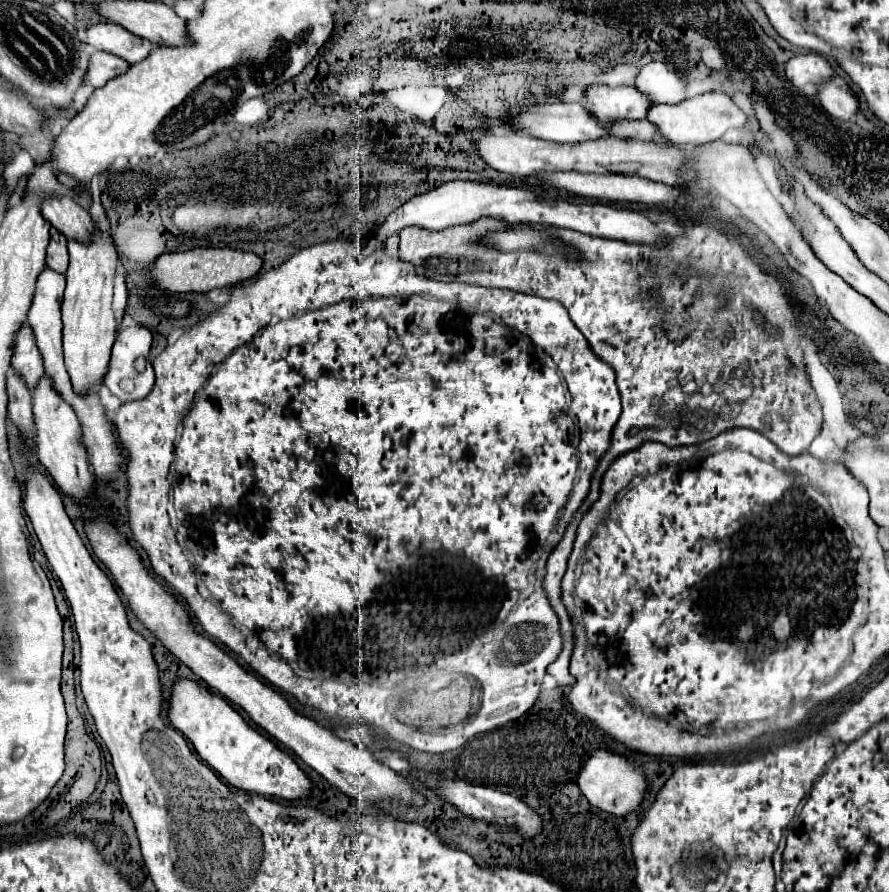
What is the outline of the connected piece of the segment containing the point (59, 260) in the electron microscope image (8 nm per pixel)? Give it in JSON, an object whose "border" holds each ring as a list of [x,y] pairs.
{"border":[[[55,227],[51,229],[51,241],[47,247],[47,267],[57,271],[57,273],[65,273],[69,265],[69,253],[67,253],[67,239],[63,237],[63,233],[59,233]]]}

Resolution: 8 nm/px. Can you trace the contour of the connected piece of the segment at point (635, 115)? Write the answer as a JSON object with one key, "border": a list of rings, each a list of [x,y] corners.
{"border":[[[593,85],[587,89],[585,99],[589,103],[589,111],[599,117],[607,125],[607,121],[615,119],[645,119],[651,109],[651,99],[641,93],[637,87],[609,87],[609,85]]]}

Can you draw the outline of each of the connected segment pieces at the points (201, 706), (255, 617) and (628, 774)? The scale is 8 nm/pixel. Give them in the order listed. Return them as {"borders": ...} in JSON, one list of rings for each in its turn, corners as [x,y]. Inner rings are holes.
{"borders":[[[[175,679],[169,687],[167,701],[169,725],[183,733],[199,759],[219,773],[231,787],[283,801],[297,801],[313,795],[311,781],[299,765],[271,739],[255,731],[223,697],[213,695],[193,679]]],[[[335,239],[335,241],[325,241],[325,243],[317,243],[317,245],[313,245],[313,247],[307,247],[307,249],[301,249],[301,251],[299,251],[299,253],[295,253],[295,255],[293,255],[293,257],[291,257],[291,259],[287,259],[287,261],[285,261],[285,263],[283,263],[283,265],[279,265],[279,267],[275,267],[275,269],[271,269],[271,271],[267,271],[267,273],[263,273],[263,275],[259,275],[259,277],[257,277],[257,279],[255,279],[255,281],[253,281],[253,283],[251,283],[251,281],[245,281],[245,283],[241,283],[241,285],[235,285],[235,287],[233,287],[233,291],[231,291],[231,297],[229,297],[229,301],[227,301],[227,303],[223,303],[223,305],[221,305],[221,307],[217,307],[217,309],[215,309],[215,311],[213,311],[213,313],[211,313],[211,315],[209,315],[209,317],[205,317],[205,319],[201,319],[201,321],[199,321],[199,323],[195,323],[195,325],[193,325],[193,327],[191,327],[191,329],[189,329],[189,331],[187,331],[187,333],[185,333],[185,335],[183,335],[183,337],[179,337],[179,339],[177,339],[177,341],[175,341],[175,343],[173,343],[173,345],[167,345],[167,347],[165,347],[165,349],[163,349],[163,353],[161,353],[161,355],[157,355],[157,357],[155,357],[155,365],[153,365],[153,369],[155,369],[155,387],[153,387],[153,391],[151,391],[151,393],[149,393],[149,395],[147,395],[147,397],[145,397],[145,399],[143,399],[143,401],[131,401],[131,403],[123,403],[123,405],[121,405],[121,409],[119,409],[119,411],[117,411],[117,413],[115,413],[115,415],[113,415],[113,425],[115,425],[115,429],[117,429],[117,433],[119,433],[119,441],[121,441],[121,447],[123,447],[123,449],[125,449],[125,453],[127,453],[127,457],[129,457],[129,463],[127,463],[127,479],[129,479],[129,485],[131,485],[131,491],[129,491],[129,523],[131,523],[131,531],[133,531],[133,535],[135,535],[135,541],[137,541],[137,543],[139,543],[139,545],[141,545],[141,547],[143,547],[143,549],[145,549],[145,551],[147,551],[147,553],[149,553],[149,561],[151,561],[151,567],[153,567],[153,571],[155,571],[155,575],[157,575],[157,577],[161,577],[161,579],[163,579],[163,581],[165,581],[165,583],[167,583],[167,585],[169,585],[169,587],[171,587],[171,589],[173,589],[173,591],[179,591],[179,593],[181,593],[181,595],[183,595],[183,599],[185,599],[185,601],[187,601],[187,605],[189,605],[189,609],[191,609],[191,611],[193,611],[193,615],[195,615],[195,617],[197,617],[197,621],[199,621],[199,623],[201,623],[201,627],[203,627],[203,631],[205,631],[205,633],[207,633],[207,635],[209,635],[209,637],[211,637],[211,639],[215,639],[215,641],[219,641],[219,643],[223,643],[223,645],[227,645],[227,647],[229,647],[229,649],[231,649],[231,651],[235,651],[235,653],[237,653],[237,655],[239,655],[239,657],[241,657],[241,659],[243,659],[243,661],[245,661],[245,663],[247,663],[247,665],[249,665],[249,667],[251,667],[251,669],[253,669],[253,671],[255,671],[255,673],[259,673],[259,675],[261,675],[261,677],[263,677],[263,679],[265,679],[265,681],[269,681],[269,683],[271,683],[271,685],[273,685],[273,687],[277,687],[277,689],[281,689],[281,691],[285,691],[285,693],[289,693],[289,695],[293,695],[293,697],[295,697],[295,699],[297,699],[297,701],[299,701],[299,703],[303,703],[303,705],[307,705],[307,707],[311,707],[311,709],[317,709],[317,711],[321,711],[321,713],[325,713],[325,716],[326,716],[326,717],[327,717],[327,718],[330,718],[330,719],[333,719],[333,720],[336,720],[336,721],[341,721],[341,723],[351,723],[351,721],[353,721],[353,723],[367,723],[367,725],[371,725],[371,727],[377,727],[377,733],[379,733],[379,735],[383,735],[383,737],[387,737],[387,739],[393,739],[393,741],[399,741],[399,743],[405,743],[405,745],[407,745],[407,747],[413,747],[413,749],[419,749],[419,751],[427,751],[427,753],[445,753],[445,751],[453,751],[453,749],[459,749],[459,747],[461,747],[461,745],[463,745],[463,743],[465,743],[465,741],[467,741],[467,739],[471,739],[471,737],[473,737],[473,735],[477,735],[477,733],[485,733],[485,731],[489,731],[489,729],[495,729],[495,727],[501,727],[501,725],[505,725],[505,723],[509,723],[509,721],[515,721],[515,719],[519,719],[519,717],[521,717],[521,715],[523,715],[523,713],[525,713],[525,711],[529,711],[529,709],[531,709],[531,707],[533,707],[533,705],[535,705],[535,701],[537,701],[537,697],[539,697],[539,693],[541,693],[541,681],[543,681],[543,677],[545,677],[545,671],[547,671],[547,665],[549,665],[549,663],[553,663],[553,661],[555,661],[555,659],[557,659],[557,657],[559,657],[559,653],[561,653],[561,649],[563,649],[563,637],[561,637],[561,625],[559,625],[559,617],[557,617],[557,615],[555,615],[555,611],[553,611],[553,607],[551,607],[551,603],[549,603],[549,599],[547,599],[547,595],[545,595],[545,591],[543,591],[543,575],[545,575],[545,571],[543,571],[543,569],[535,569],[535,573],[533,573],[533,581],[531,581],[531,587],[529,587],[529,589],[531,589],[531,593],[527,593],[527,597],[523,597],[523,599],[521,599],[521,601],[519,601],[519,603],[517,603],[517,604],[515,604],[515,605],[513,605],[513,603],[515,603],[515,601],[517,601],[517,599],[519,599],[519,593],[507,593],[507,591],[509,591],[509,589],[521,589],[521,591],[523,591],[523,589],[525,589],[525,587],[527,587],[527,585],[529,585],[529,581],[527,581],[527,573],[529,573],[529,565],[527,565],[527,559],[529,559],[529,557],[531,557],[531,553],[533,553],[533,551],[537,551],[537,547],[545,547],[545,541],[547,541],[547,535],[549,535],[549,533],[551,533],[551,531],[553,531],[553,529],[559,529],[559,525],[563,525],[563,517],[567,517],[567,505],[571,505],[571,509],[577,509],[577,507],[579,507],[579,505],[581,505],[581,503],[583,503],[583,501],[585,501],[585,497],[587,497],[587,493],[589,493],[589,485],[591,485],[591,475],[593,475],[593,471],[595,471],[595,467],[597,467],[597,461],[599,461],[599,459],[601,459],[601,455],[603,455],[603,453],[605,453],[605,451],[607,451],[607,449],[609,449],[609,447],[611,447],[611,431],[613,431],[613,427],[615,427],[615,423],[617,423],[617,419],[619,419],[619,415],[621,415],[621,397],[619,397],[619,391],[617,391],[617,383],[615,383],[615,373],[613,373],[613,369],[611,369],[611,367],[609,367],[609,365],[607,365],[607,363],[603,363],[603,361],[599,361],[599,359],[597,359],[597,357],[595,357],[595,355],[593,355],[593,351],[591,351],[591,349],[589,349],[589,343],[587,343],[587,339],[585,339],[585,337],[583,337],[583,333],[581,333],[581,331],[579,331],[579,329],[577,329],[577,327],[575,327],[575,325],[573,325],[573,321],[571,321],[571,319],[569,319],[569,315],[567,315],[567,309],[563,309],[563,307],[561,307],[561,305],[559,305],[559,303],[557,303],[557,301],[547,301],[547,299],[541,299],[541,297],[535,297],[535,295],[523,295],[523,293],[517,293],[517,291],[509,291],[509,289],[487,289],[487,287],[477,287],[477,285],[467,285],[467,283],[439,283],[439,281],[431,281],[431,279],[425,279],[425,277],[419,277],[419,275],[417,275],[417,273],[415,273],[415,267],[413,267],[413,265],[411,265],[411,263],[407,263],[407,261],[403,261],[403,259],[399,259],[399,257],[391,257],[391,255],[387,255],[387,253],[385,253],[385,249],[383,249],[383,247],[381,247],[381,245],[375,245],[375,247],[373,247],[373,249],[371,249],[371,251],[369,251],[369,249],[365,249],[365,247],[363,247],[363,243],[359,243],[359,241],[347,241],[347,239],[343,239],[343,241],[341,241],[341,239]],[[179,423],[183,423],[183,433],[181,433],[181,439],[179,439],[179,441],[177,441],[177,445],[175,445],[175,444],[176,444],[176,440],[177,440],[177,428],[178,428],[178,426],[179,426]],[[171,461],[173,461],[173,463],[175,463],[175,473],[177,473],[177,479],[175,479],[175,513],[177,513],[177,519],[179,519],[179,535],[181,535],[181,537],[183,537],[183,539],[185,539],[185,543],[183,543],[183,545],[187,545],[187,553],[189,553],[189,557],[191,557],[191,563],[193,563],[193,565],[191,565],[191,563],[189,563],[189,559],[187,559],[187,553],[185,553],[185,549],[183,549],[183,547],[181,547],[181,545],[179,545],[179,543],[177,543],[177,539],[175,539],[175,531],[173,531],[173,529],[171,529],[171,525],[169,525],[169,513],[167,513],[167,503],[169,503],[169,499],[167,499],[167,493],[169,493],[169,481],[167,481],[167,473],[169,473],[169,465],[171,465]],[[441,559],[451,559],[451,565],[457,565],[457,569],[455,569],[455,567],[451,567],[451,569],[443,569],[443,567],[441,567]],[[469,563],[471,563],[471,565],[473,565],[473,567],[477,567],[477,569],[479,569],[479,571],[481,571],[481,575],[485,575],[485,577],[479,577],[479,573],[475,573],[475,569],[467,569],[467,567],[469,567]],[[287,663],[291,663],[291,665],[293,665],[293,667],[295,667],[295,669],[297,669],[297,673],[313,673],[313,667],[366,667],[366,669],[365,669],[365,670],[364,670],[364,671],[362,671],[362,672],[361,672],[361,673],[359,673],[359,674],[357,674],[357,675],[356,675],[356,674],[353,674],[353,673],[351,673],[351,671],[350,671],[350,670],[349,670],[349,669],[345,669],[345,668],[344,668],[344,669],[342,669],[342,671],[339,671],[339,672],[338,672],[338,673],[334,673],[334,674],[333,674],[333,675],[332,675],[332,676],[331,676],[331,677],[329,677],[329,678],[326,678],[326,679],[323,679],[323,680],[322,680],[322,679],[321,679],[321,678],[311,678],[311,677],[300,677],[300,676],[297,676],[297,673],[291,673],[291,667],[289,667],[289,665],[287,665]],[[447,673],[461,673],[461,675],[467,675],[467,677],[471,677],[471,679],[475,679],[475,683],[477,683],[477,689],[475,689],[475,697],[473,697],[473,699],[475,699],[475,711],[473,711],[473,713],[471,713],[471,717],[467,717],[467,719],[465,719],[465,721],[461,721],[461,723],[457,723],[457,725],[451,725],[451,727],[443,727],[443,729],[415,729],[415,727],[409,727],[409,723],[405,723],[405,721],[403,721],[403,713],[405,713],[405,711],[403,711],[403,709],[405,709],[405,707],[407,707],[407,705],[409,705],[409,701],[411,701],[411,699],[413,699],[413,695],[415,695],[415,691],[419,691],[419,689],[423,689],[423,687],[425,687],[425,685],[427,685],[427,683],[431,683],[431,681],[433,681],[433,679],[437,679],[437,677],[443,677],[443,675],[447,675]]],[[[593,749],[589,753],[589,759],[579,773],[577,785],[579,785],[581,793],[587,797],[587,801],[591,805],[595,805],[597,809],[603,809],[607,813],[619,815],[619,817],[623,813],[629,813],[629,811],[637,809],[643,801],[643,795],[645,795],[643,773],[635,765],[627,763],[623,757],[613,755],[609,751],[603,751],[603,749]]]]}

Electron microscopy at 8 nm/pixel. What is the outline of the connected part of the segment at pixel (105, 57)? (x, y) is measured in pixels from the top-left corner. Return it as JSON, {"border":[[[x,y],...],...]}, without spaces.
{"border":[[[93,51],[89,55],[89,67],[83,75],[83,85],[91,87],[103,87],[111,77],[117,77],[119,73],[125,73],[129,65],[125,61],[119,61],[119,57],[111,57],[103,51]]]}

